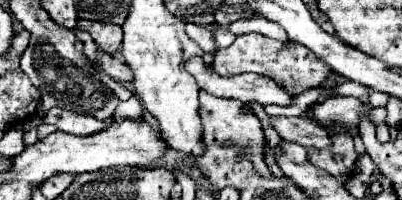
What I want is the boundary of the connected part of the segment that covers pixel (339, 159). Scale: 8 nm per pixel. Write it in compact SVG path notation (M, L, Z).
M327 129L331 139L333 139L333 147L331 149L309 149L309 161L319 167L325 169L327 173L333 173L335 177L345 179L347 175L353 173L355 169L355 161L357 161L357 151L353 147L353 137L349 133L331 133L331 129Z

